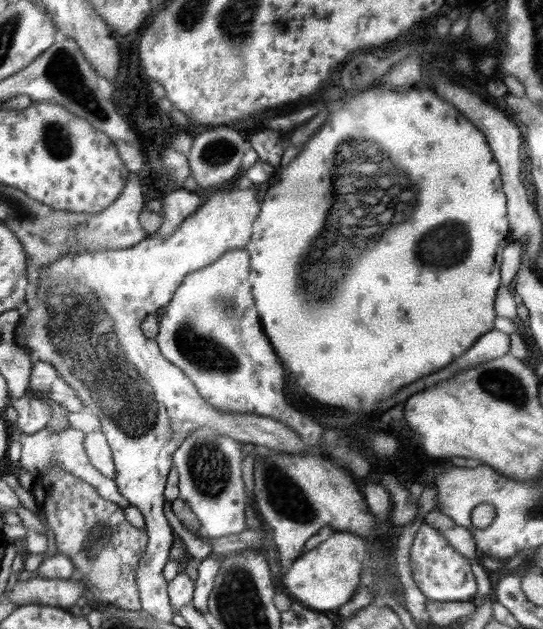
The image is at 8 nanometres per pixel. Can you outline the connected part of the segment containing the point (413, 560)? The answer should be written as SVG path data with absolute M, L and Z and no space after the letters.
M422 523L410 548L410 563L414 581L427 599L441 602L474 599L477 585L469 560L456 552L438 530Z

